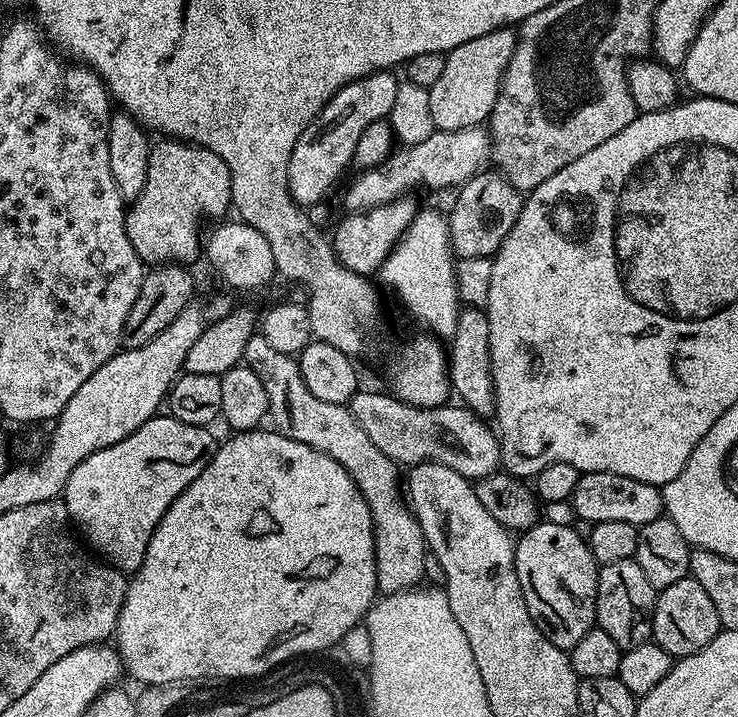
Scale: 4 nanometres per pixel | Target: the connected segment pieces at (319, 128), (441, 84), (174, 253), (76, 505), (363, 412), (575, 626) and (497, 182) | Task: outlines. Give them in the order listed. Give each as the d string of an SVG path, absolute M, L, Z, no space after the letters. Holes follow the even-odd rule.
M391 71L372 72L340 88L316 119L299 135L287 167L288 188L301 206L323 201L344 170L353 163L362 132L374 121L387 119L393 109L399 79Z
M511 27L490 30L482 38L471 42L462 42L454 50L446 53L446 67L438 77L438 82L428 89L430 94L430 115L434 117L434 126L442 132L479 128L491 117L494 102L498 102L500 88L504 85L504 76L508 72L508 63L516 53L517 33Z
M160 138L152 144L150 162L146 170L146 186L142 194L131 201L124 225L130 238L130 246L145 265L161 264L187 265L202 252L200 223L204 215L220 216L234 204L232 175L214 154L199 144L189 144L175 138ZM158 141L158 142L157 142Z
M157 414L137 432L130 434L130 438L122 438L122 442L114 446L106 446L106 450L90 454L72 471L62 493L69 521L113 568L125 574L141 568L142 560L146 558L146 546L150 546L150 538L158 522L162 522L166 510L170 510L178 494L182 494L182 490L186 490L186 486L190 486L190 482L194 482L194 478L198 478L198 474L202 474L214 458L218 440L208 432L211 431L207 427L187 424L171 414Z
M388 390L364 391L356 391L346 406L354 414L354 422L366 430L370 442L374 442L374 446L378 446L378 450L382 450L386 458L396 461L397 465L444 464L473 482L501 467L502 447L497 433L491 427L488 429L484 425L487 423L469 408L419 408L402 402Z
M537 522L528 531L521 531L516 546L516 569L518 582L522 586L522 594L526 598L526 606L530 610L530 618L554 642L554 646L571 650L596 624L596 574L598 565L588 548L588 541L583 535L579 536L572 528L564 524L544 524Z
M481 170L460 185L455 193L457 196L452 204L452 212L447 213L457 257L491 257L502 246L506 234L514 230L514 222L518 222L518 214L522 210L525 197L500 171L488 171Z

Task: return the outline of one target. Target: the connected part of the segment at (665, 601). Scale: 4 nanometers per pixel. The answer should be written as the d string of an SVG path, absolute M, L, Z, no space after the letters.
M691 575L674 582L674 586L659 589L652 611L651 639L673 658L689 656L702 650L702 646L709 644L721 630L714 602L710 602L706 590L702 590L702 586L698 586L698 582Z

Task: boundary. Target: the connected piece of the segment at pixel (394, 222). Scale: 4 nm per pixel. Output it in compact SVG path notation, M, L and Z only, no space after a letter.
M405 194L397 200L368 208L364 212L348 212L345 220L337 226L336 236L331 237L332 246L336 249L336 259L359 276L371 277L379 273L392 248L416 217L418 204L415 204L412 199L411 195Z

